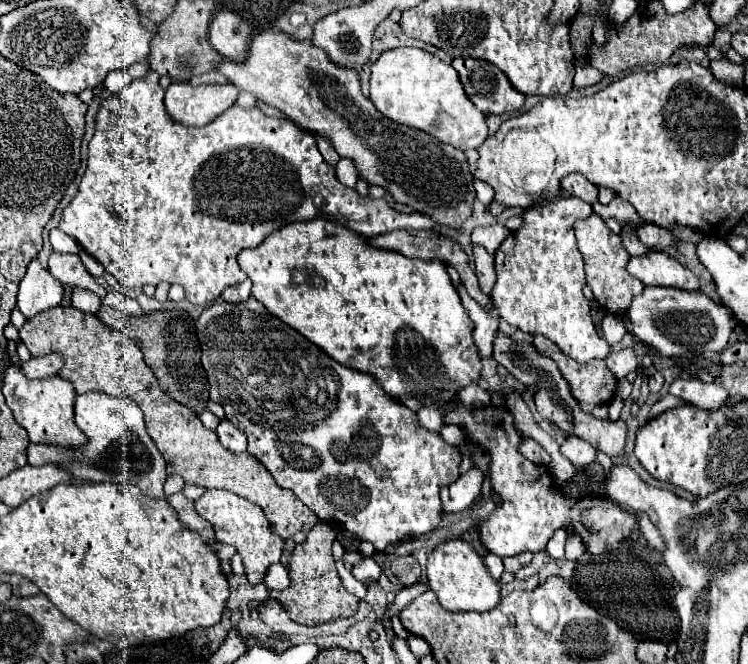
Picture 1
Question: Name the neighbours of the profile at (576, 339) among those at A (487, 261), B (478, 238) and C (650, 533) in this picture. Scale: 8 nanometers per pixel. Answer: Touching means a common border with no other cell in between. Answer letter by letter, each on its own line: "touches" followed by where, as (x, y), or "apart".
A: touches (495, 273)
B: touches (501, 243)
C: apart

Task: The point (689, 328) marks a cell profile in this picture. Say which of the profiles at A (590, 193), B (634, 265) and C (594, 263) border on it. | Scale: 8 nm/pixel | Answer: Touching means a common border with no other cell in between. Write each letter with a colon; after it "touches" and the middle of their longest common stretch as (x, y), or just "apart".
A: apart
B: touches (672, 287)
C: touches (632, 301)

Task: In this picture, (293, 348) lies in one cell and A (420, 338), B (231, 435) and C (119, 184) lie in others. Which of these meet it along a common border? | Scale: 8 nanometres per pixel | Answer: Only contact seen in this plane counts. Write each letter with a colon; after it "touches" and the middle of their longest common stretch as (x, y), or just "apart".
A: touches (331, 356)
B: touches (239, 429)
C: touches (212, 303)

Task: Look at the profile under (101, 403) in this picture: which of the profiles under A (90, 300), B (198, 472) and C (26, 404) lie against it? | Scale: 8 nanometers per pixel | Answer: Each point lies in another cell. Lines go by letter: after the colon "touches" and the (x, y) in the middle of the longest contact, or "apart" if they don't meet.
A: apart
B: touches (142, 416)
C: touches (75, 425)

